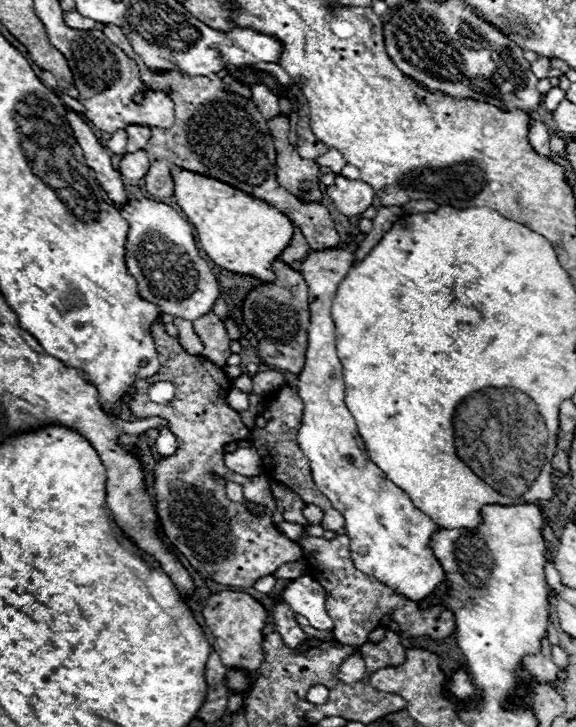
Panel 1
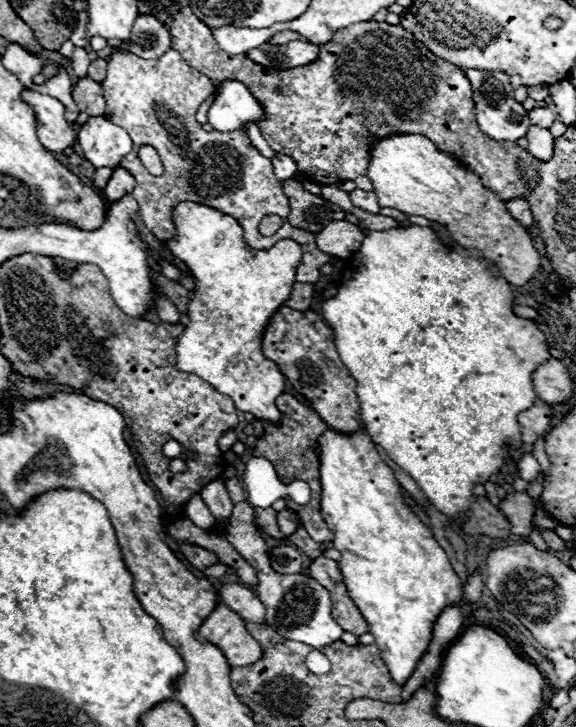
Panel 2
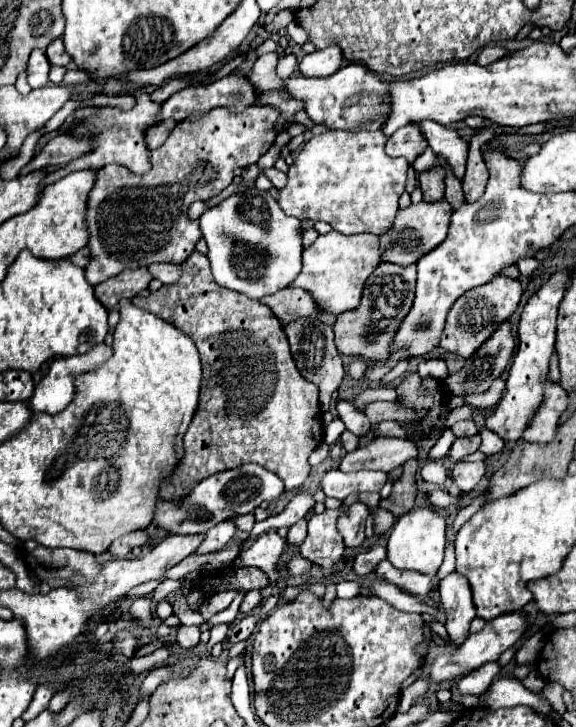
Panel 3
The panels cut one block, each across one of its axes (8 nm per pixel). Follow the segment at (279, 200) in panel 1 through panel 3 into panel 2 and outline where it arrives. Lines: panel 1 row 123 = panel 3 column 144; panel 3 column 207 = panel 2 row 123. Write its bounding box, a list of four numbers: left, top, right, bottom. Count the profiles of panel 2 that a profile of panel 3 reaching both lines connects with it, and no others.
[102,50,332,284]

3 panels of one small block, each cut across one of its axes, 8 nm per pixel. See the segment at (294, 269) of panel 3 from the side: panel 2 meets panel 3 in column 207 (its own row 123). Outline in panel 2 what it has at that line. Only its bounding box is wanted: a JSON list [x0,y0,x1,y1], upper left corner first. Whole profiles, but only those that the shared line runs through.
[208,80,262,132]

